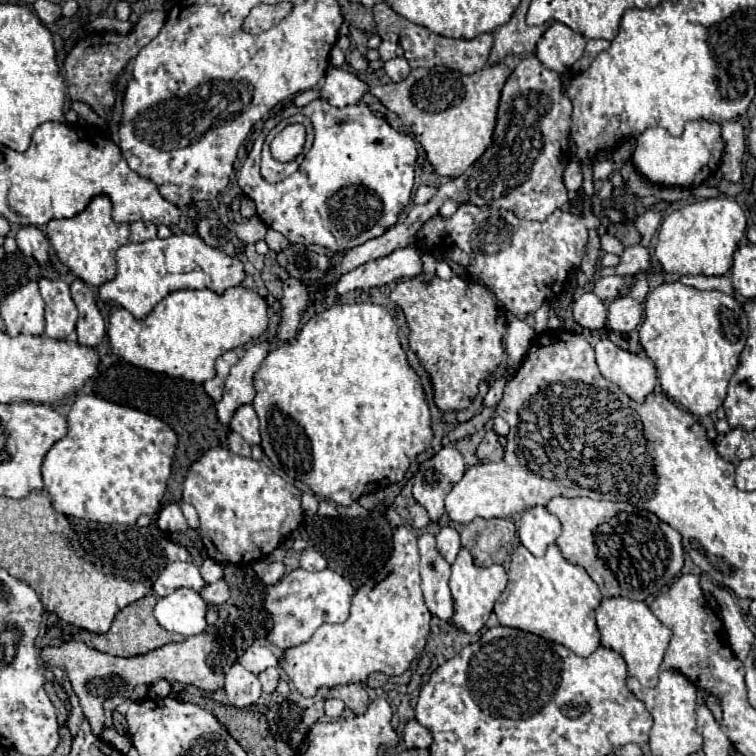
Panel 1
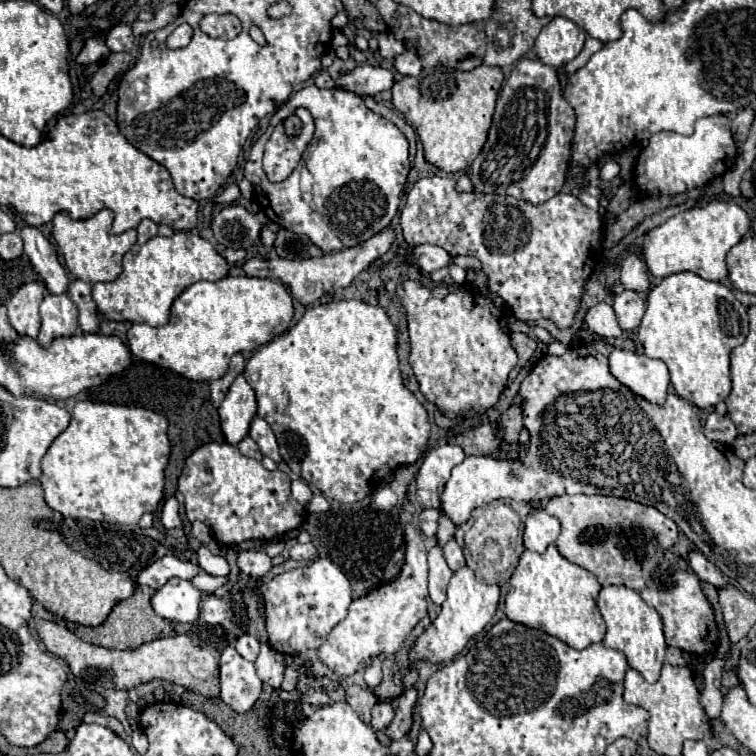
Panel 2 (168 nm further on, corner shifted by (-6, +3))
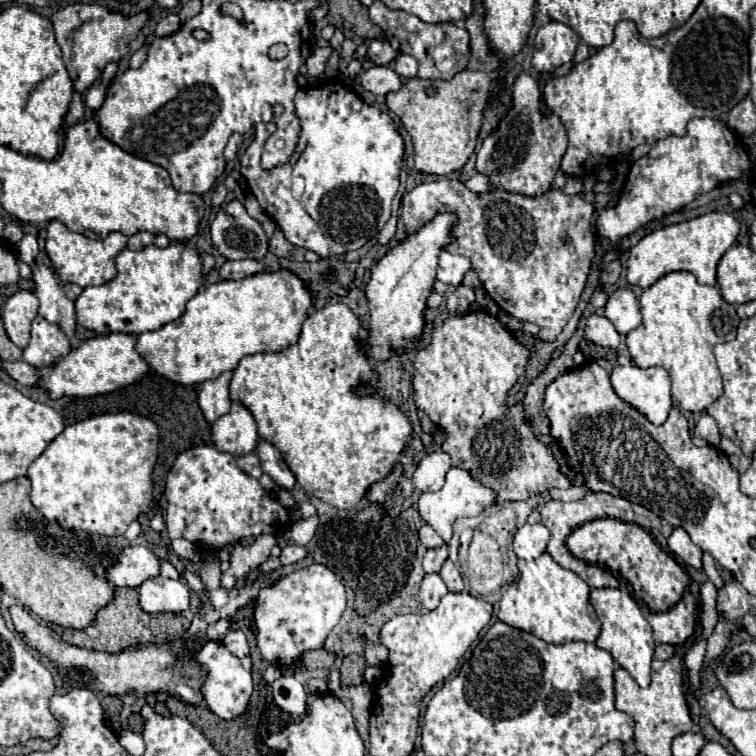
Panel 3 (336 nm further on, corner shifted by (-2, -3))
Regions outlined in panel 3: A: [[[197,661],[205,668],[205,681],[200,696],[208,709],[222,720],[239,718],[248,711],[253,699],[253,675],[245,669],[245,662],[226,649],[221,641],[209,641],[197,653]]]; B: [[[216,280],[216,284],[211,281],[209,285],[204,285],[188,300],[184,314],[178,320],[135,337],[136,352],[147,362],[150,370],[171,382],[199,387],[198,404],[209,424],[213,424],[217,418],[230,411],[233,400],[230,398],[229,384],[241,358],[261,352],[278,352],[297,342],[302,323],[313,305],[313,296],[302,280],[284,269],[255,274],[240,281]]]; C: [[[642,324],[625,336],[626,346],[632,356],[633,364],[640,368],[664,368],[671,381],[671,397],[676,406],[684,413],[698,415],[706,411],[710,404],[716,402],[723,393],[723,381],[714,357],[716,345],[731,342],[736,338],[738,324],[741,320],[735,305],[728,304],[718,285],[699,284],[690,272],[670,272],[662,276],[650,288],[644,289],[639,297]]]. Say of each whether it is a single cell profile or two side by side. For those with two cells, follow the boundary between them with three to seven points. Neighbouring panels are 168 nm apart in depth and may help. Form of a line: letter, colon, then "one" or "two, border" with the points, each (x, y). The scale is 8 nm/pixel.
A: one
B: two, border (233, 370), (224, 371), (213, 379), (205, 380), (198, 386)
C: one

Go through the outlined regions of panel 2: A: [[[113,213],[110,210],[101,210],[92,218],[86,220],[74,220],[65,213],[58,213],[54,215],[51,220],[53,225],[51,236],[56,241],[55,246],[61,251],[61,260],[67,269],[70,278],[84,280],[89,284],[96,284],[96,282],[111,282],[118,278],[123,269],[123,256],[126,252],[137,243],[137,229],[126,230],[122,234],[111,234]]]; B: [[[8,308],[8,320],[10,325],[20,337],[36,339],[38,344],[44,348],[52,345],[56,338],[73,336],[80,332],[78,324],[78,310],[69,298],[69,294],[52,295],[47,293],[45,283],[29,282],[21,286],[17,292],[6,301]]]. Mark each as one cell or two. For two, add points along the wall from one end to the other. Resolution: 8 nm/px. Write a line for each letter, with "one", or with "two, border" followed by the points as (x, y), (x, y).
A: one
B: two, border (47, 293), (38, 306), (40, 325), (36, 338)

